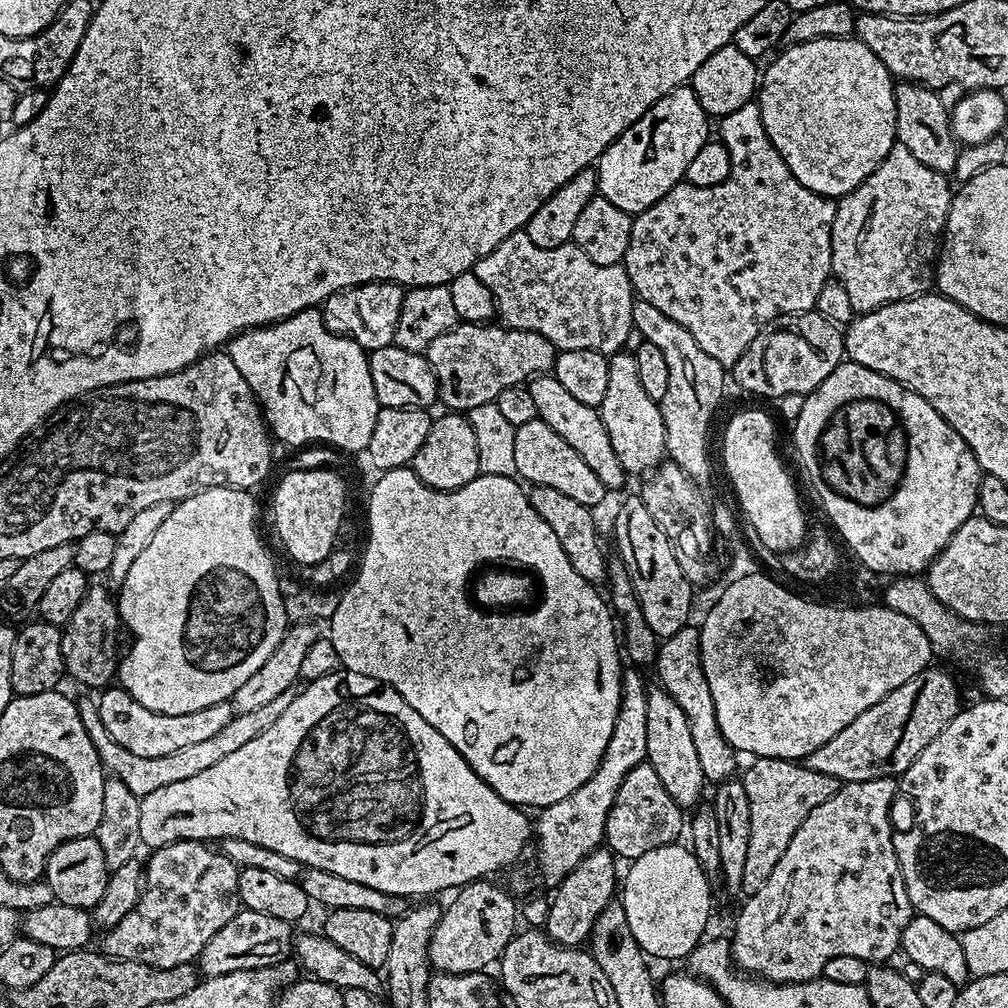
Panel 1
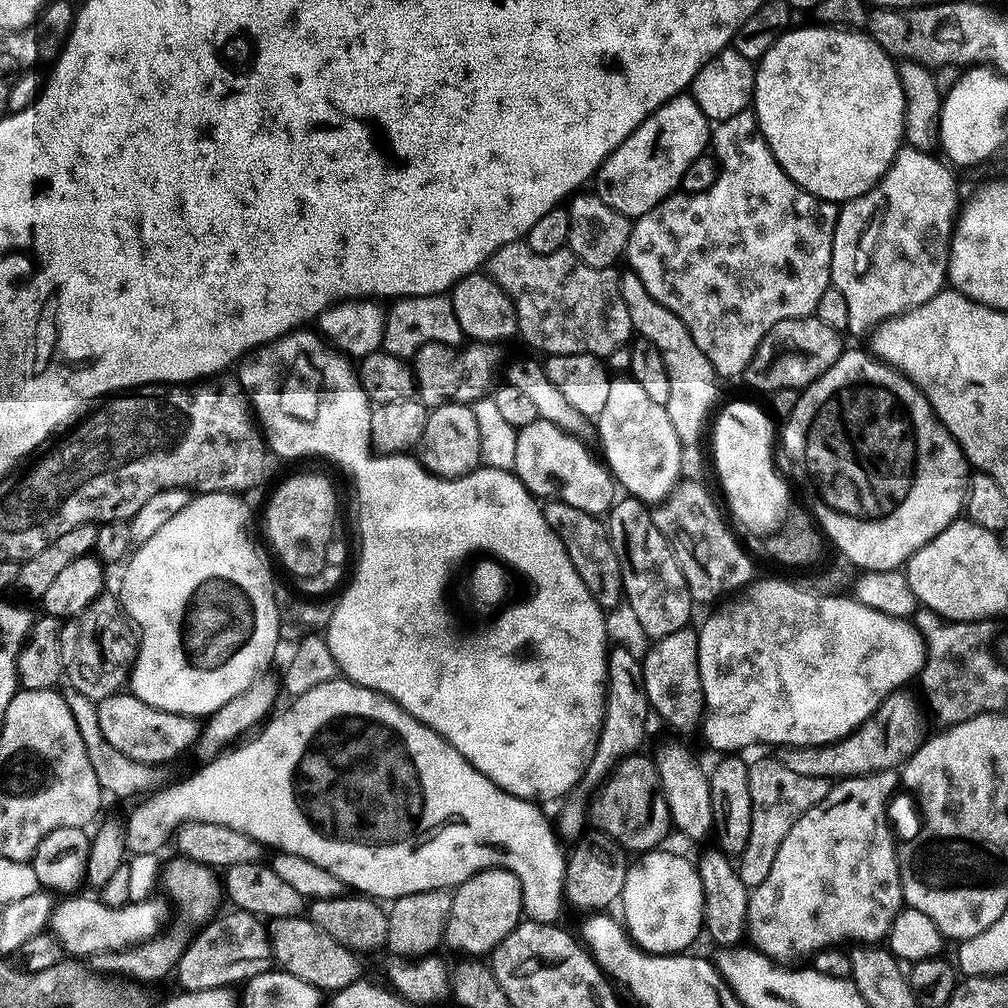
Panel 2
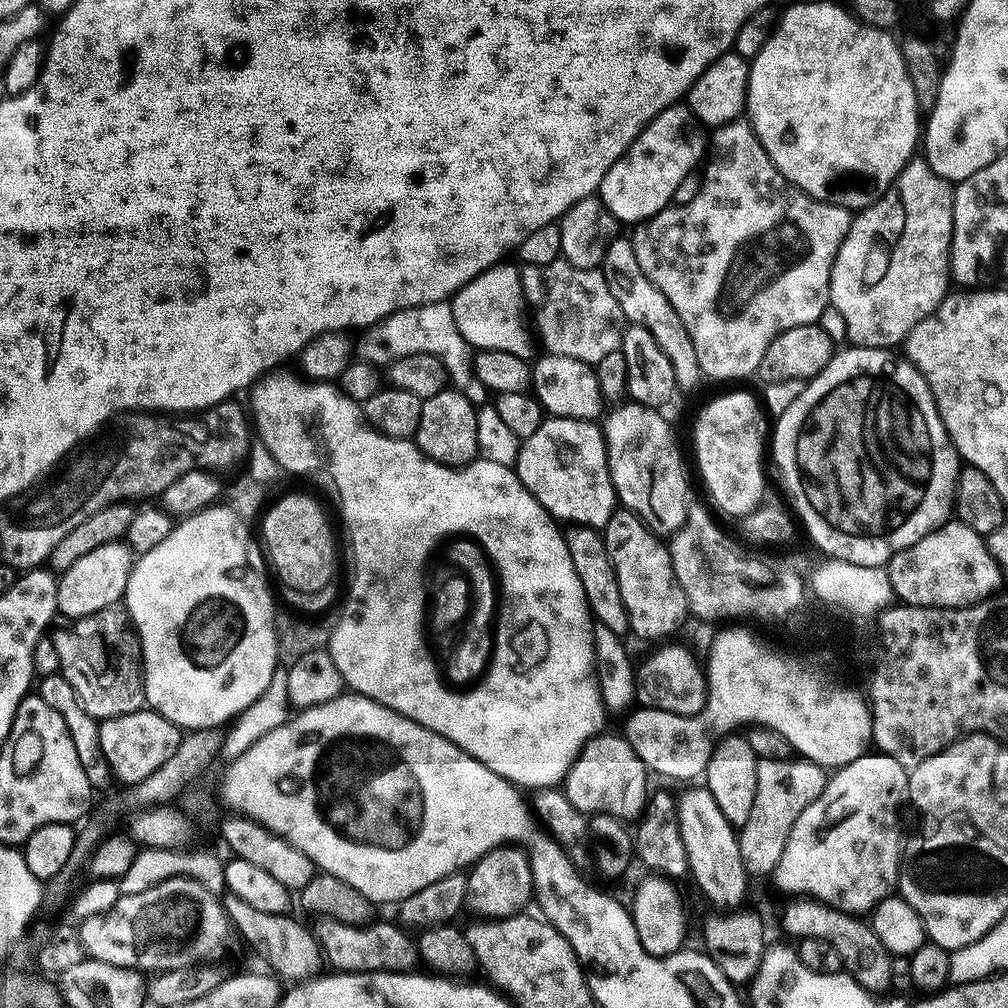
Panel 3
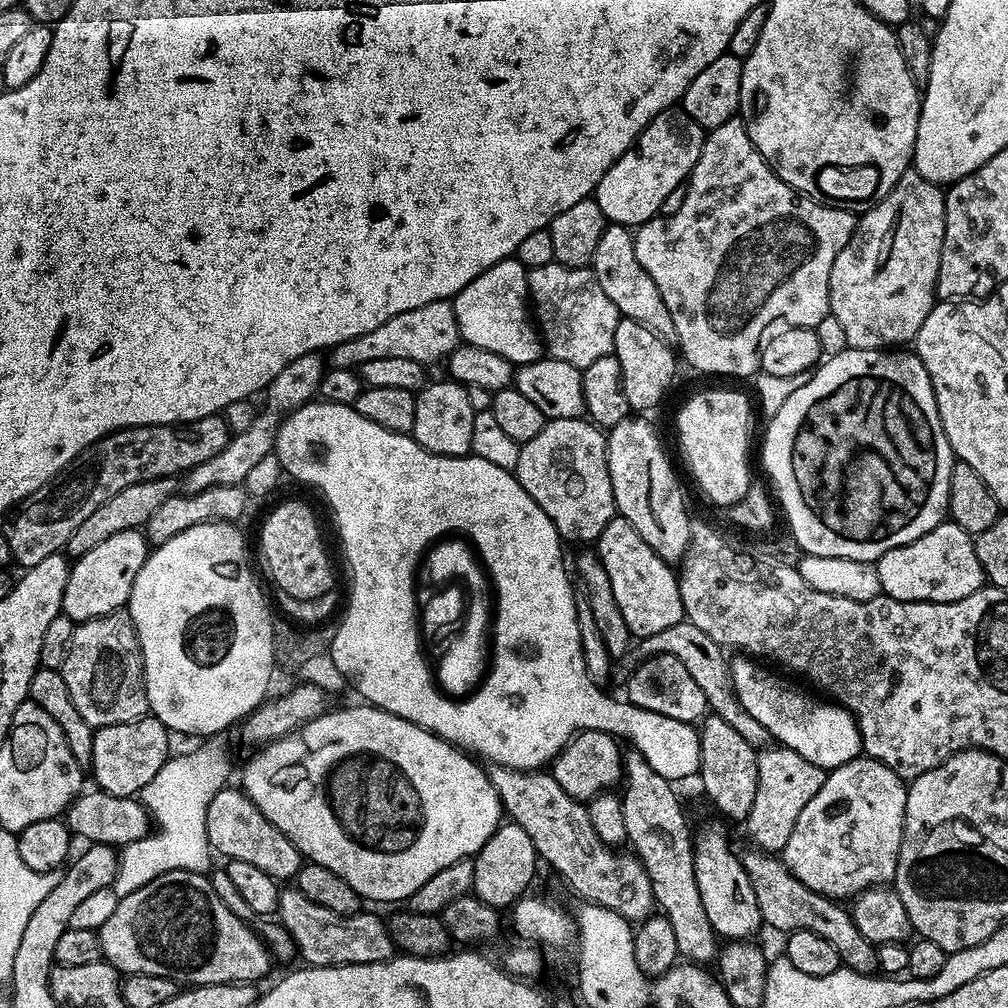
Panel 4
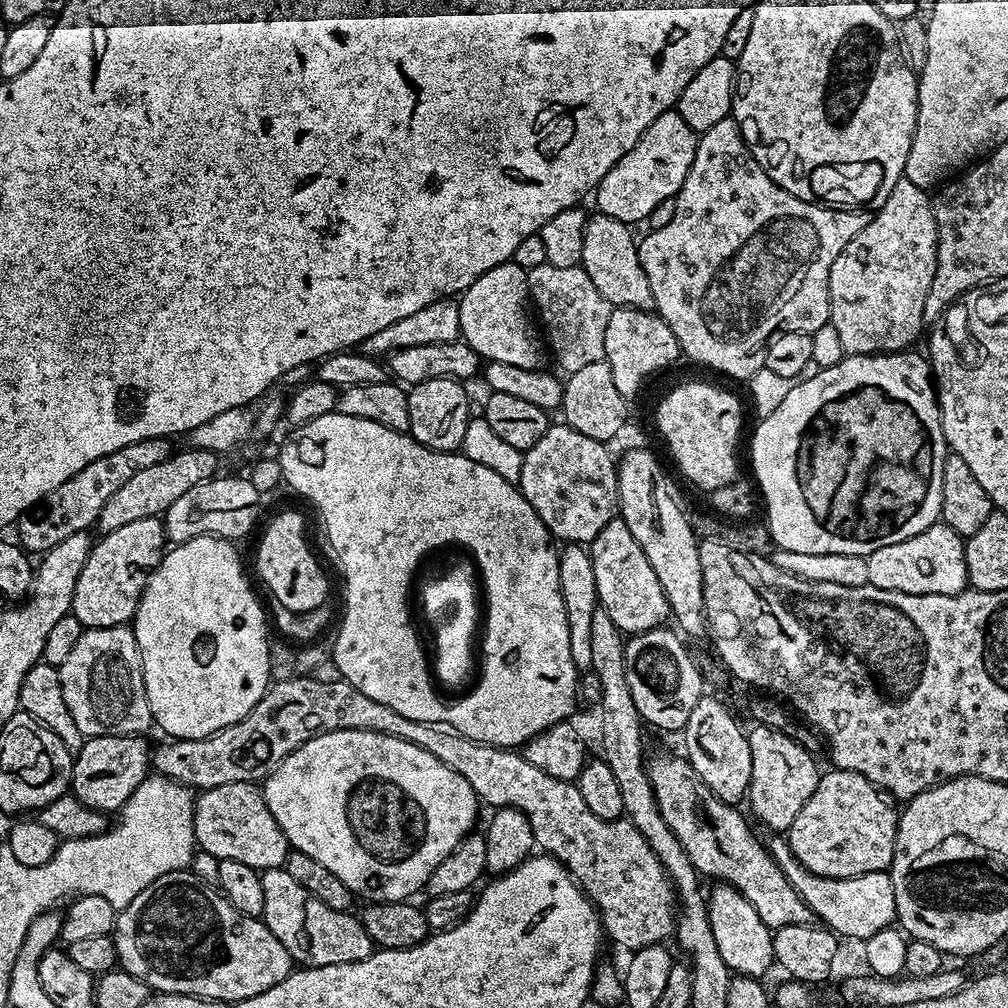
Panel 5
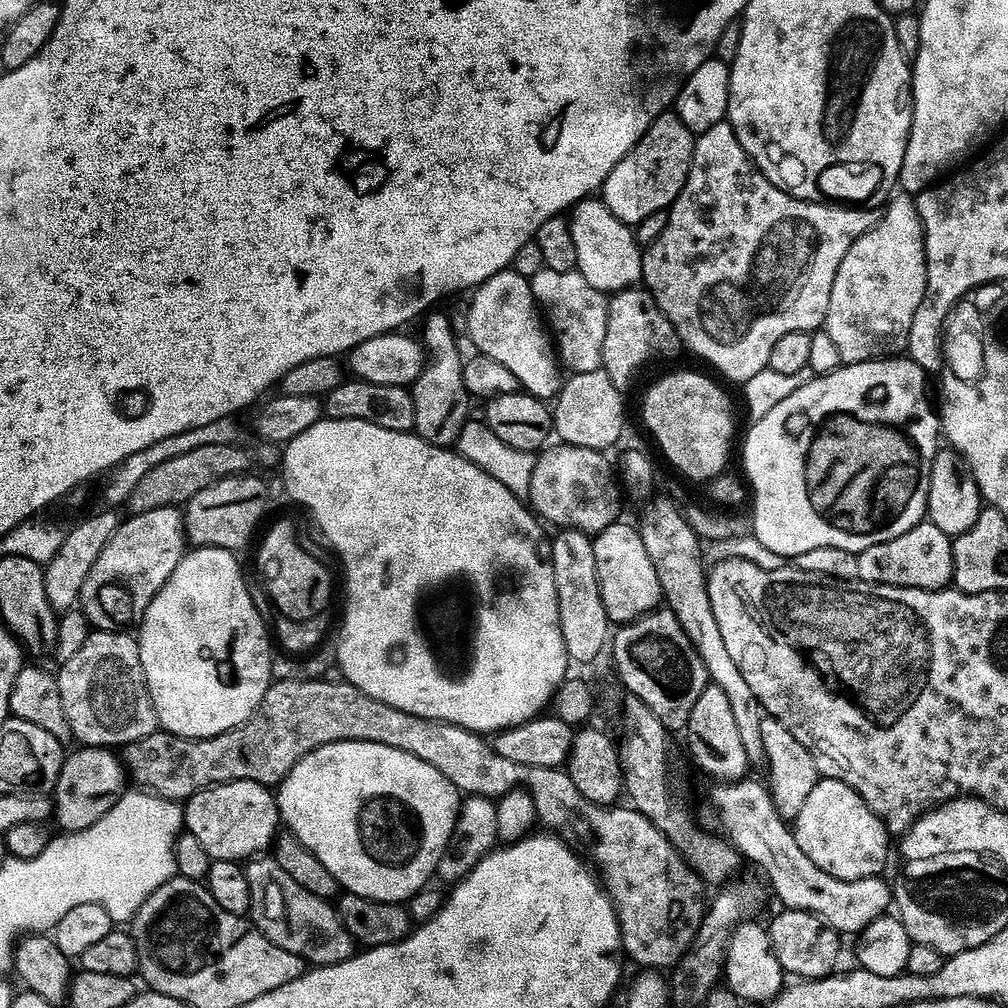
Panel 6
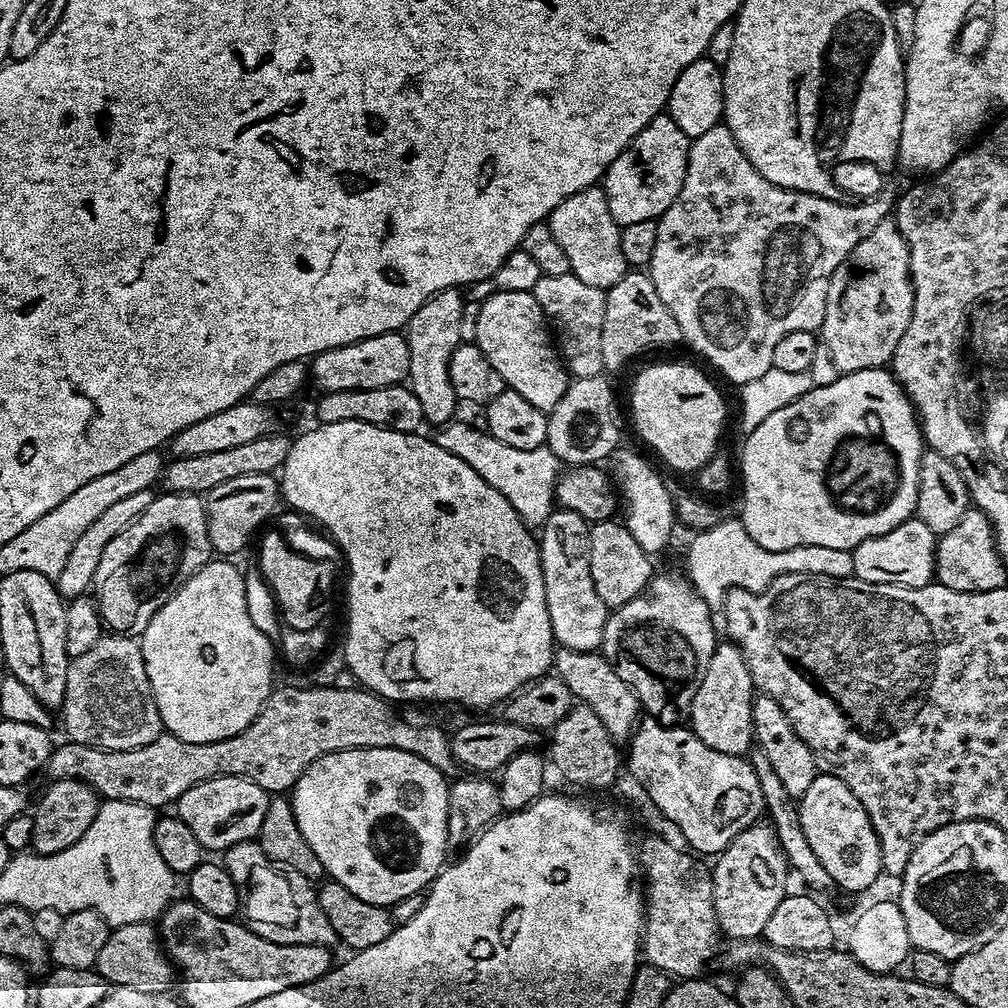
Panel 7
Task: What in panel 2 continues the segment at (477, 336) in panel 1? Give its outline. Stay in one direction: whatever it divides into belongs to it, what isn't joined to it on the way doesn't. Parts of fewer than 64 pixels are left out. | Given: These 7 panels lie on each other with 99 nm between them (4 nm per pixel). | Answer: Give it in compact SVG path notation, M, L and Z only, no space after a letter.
M476 342L465 352L444 344L423 345L414 355L415 395L424 407L431 410L443 404L471 404L489 395L493 387L492 375L497 375L496 352L491 343Z

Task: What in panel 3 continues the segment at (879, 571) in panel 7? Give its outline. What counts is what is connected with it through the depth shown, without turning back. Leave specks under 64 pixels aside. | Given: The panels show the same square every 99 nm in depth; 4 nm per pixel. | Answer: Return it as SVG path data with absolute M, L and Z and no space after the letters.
M952 518L941 528L935 528L926 538L914 542L914 546L896 552L887 565L892 595L897 601L906 604L916 604L920 608L967 608L970 604L979 604L981 600L989 599L997 591L1002 579L998 562L990 554L988 541L978 535L970 526Z

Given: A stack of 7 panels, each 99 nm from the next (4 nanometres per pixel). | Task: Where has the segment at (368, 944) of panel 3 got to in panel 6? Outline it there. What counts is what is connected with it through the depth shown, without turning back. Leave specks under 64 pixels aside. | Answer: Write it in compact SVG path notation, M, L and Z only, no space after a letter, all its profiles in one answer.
M249 859L244 873L250 882L250 919L270 942L290 950L290 954L298 954L312 966L337 964L354 955L352 935L344 928L339 911L329 901L298 886L276 860Z

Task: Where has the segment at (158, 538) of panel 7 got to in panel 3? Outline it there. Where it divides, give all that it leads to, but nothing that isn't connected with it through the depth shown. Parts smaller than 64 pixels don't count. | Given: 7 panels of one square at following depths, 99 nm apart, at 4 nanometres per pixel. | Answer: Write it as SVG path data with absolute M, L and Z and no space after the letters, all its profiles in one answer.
M123 543L98 546L83 558L78 558L70 570L59 573L56 585L56 610L62 617L89 616L103 608L119 605L124 599L128 575L132 572L134 556Z

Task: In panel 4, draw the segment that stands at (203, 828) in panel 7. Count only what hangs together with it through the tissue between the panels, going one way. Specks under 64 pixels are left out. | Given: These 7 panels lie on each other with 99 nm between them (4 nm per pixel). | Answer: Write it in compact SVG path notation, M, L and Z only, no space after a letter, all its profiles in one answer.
M229 786L214 794L210 810L206 810L206 834L213 853L220 855L221 852L228 860L251 862L277 882L291 881L301 870L302 857L294 842L239 787Z

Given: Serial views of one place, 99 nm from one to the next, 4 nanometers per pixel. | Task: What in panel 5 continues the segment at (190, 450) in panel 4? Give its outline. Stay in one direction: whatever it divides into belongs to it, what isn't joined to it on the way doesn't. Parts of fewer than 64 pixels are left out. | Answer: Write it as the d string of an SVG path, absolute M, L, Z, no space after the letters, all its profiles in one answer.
M164 438L134 442L130 446L122 446L122 450L114 450L114 454L106 454L102 458L82 466L82 470L78 470L78 474L74 474L74 478L62 482L62 486L58 486L58 490L50 493L43 506L37 506L25 512L16 521L14 532L20 535L18 537L20 547L29 554L43 554L50 551L54 546L58 546L58 542L62 542L62 538L70 538L70 534L88 532L95 525L102 506L106 506L106 501L110 499L110 494L115 494L129 478L134 478L134 474L138 474L141 470L146 470L149 466L158 466L158 462L168 459L173 454L174 448L168 444L171 443Z

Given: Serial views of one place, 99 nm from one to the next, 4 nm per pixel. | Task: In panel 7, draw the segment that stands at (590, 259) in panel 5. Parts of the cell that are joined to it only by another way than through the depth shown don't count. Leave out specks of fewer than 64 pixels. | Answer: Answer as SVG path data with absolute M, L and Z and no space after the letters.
M593 186L570 194L548 215L546 223L554 230L554 238L562 245L566 259L570 261L572 275L586 282L586 286L608 289L629 271L630 265L624 260L621 225L616 223L614 214L610 214L608 199L603 187Z

